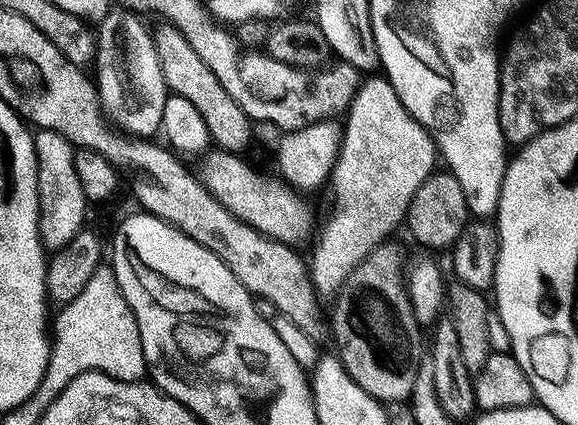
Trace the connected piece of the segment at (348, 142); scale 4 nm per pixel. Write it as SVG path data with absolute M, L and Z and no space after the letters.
M369 76L365 83L353 94L353 103L349 106L349 119L344 119L344 138L341 140L340 154L337 157L336 177L346 178L353 186L337 186L333 198L337 207L333 215L325 222L325 234L316 235L317 243L313 246L313 259L307 265L309 278L318 295L333 294L344 287L345 280L355 267L365 259L375 247L382 245L385 238L397 225L406 221L406 210L411 204L419 186L432 174L439 162L439 151L432 134L422 128L403 108L403 100L395 88L384 76Z

